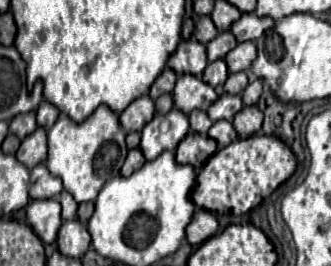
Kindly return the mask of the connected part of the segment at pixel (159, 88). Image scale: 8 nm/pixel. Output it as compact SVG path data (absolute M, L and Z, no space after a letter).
M164 68L164 72L156 78L156 82L152 84L152 88L150 88L150 98L152 100L156 100L158 96L162 96L162 94L166 94L166 92L172 92L174 90L174 84L176 84L176 72L174 70L170 70L170 68Z

